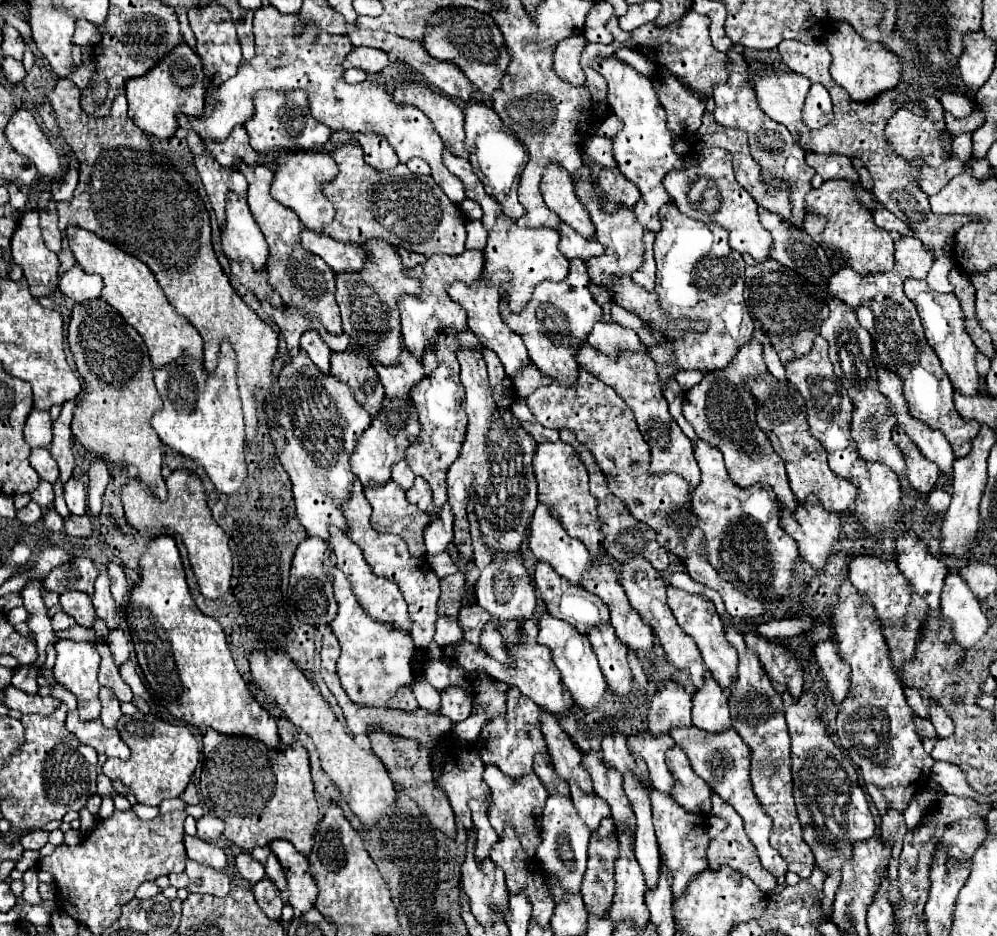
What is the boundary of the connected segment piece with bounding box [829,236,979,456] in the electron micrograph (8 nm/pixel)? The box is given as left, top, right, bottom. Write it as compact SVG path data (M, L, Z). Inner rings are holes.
M903 238L903 242L897 244L895 252L895 266L891 272L877 272L861 276L859 272L851 268L843 268L829 280L829 292L843 300L851 308L859 308L863 304L871 306L875 314L875 352L879 362L885 368L891 368L891 372L899 374L903 378L903 394L909 402L909 412L917 420L923 420L931 428L939 428L947 440L951 442L951 448L955 456L965 454L965 446L971 446L973 438L979 434L979 422L975 420L963 420L959 412L953 406L953 386L947 376L947 372L941 368L939 358L935 356L933 348L925 342L923 326L917 316L917 308L907 300L903 294L903 282L907 278L927 276L935 262L935 254L927 250L927 246L921 244L919 238Z

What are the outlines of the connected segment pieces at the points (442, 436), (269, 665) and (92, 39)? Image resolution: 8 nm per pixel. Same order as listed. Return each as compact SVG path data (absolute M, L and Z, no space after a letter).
M443 328L437 342L433 344L431 352L425 352L422 358L424 376L421 382L414 385L410 391L410 397L417 410L419 410L419 420L421 420L421 434L411 444L407 450L405 458L411 464L411 470L425 478L433 490L433 508L429 510L431 520L437 518L437 508L441 508L447 500L447 468L457 460L459 448L463 444L463 432L465 432L465 412L461 408L463 396L461 396L461 380L459 380L459 362L455 358L455 350L459 346L477 346L479 340L475 340L473 332L467 330L457 330L453 328Z
M281 650L254 651L247 654L247 660L255 682L259 684L261 690L267 692L269 700L273 700L295 726L299 726L307 736L311 736L311 740L319 750L323 770L341 788L355 816L367 826L373 826L377 820L381 820L383 812L387 812L389 806L395 804L393 782L383 762L373 752L365 752L355 744L353 736L335 718L331 706L325 702L319 688L305 678L305 674L299 670L299 666L288 654Z
M77 20L77 30L73 34L73 44L77 46L93 46L101 42L101 34L95 24L89 24L87 20Z

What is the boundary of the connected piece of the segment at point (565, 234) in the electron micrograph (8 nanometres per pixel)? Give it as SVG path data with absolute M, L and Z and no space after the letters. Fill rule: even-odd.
M565 222L559 224L559 234L561 234L559 250L565 258L581 258L583 262L587 262L591 256L599 256L603 252L603 246L597 240L585 240Z

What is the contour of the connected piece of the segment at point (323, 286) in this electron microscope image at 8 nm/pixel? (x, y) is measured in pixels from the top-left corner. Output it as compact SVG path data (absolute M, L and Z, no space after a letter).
M235 160L237 170L247 178L249 190L247 190L247 202L249 210L259 224L267 244L269 244L269 256L267 256L267 270L269 270L269 282L271 286L281 294L283 304L291 304L295 308L303 308L307 312L315 312L315 316L321 318L321 324L329 330L339 334L341 332L341 316L339 316L339 306L335 302L335 272L327 268L327 264L307 252L301 246L301 220L291 208L285 208L279 204L271 194L271 180L273 180L273 170L269 166L247 166L243 160Z

